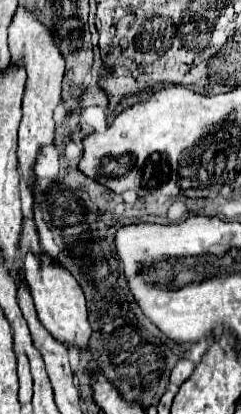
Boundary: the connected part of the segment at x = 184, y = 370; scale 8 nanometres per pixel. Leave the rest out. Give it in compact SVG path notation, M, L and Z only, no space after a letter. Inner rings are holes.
M187 358L179 360L179 362L175 364L173 372L171 372L171 382L177 384L177 386L181 386L185 380L189 380L189 376L193 374L193 370L195 370L195 364L193 364L191 360L187 360Z

